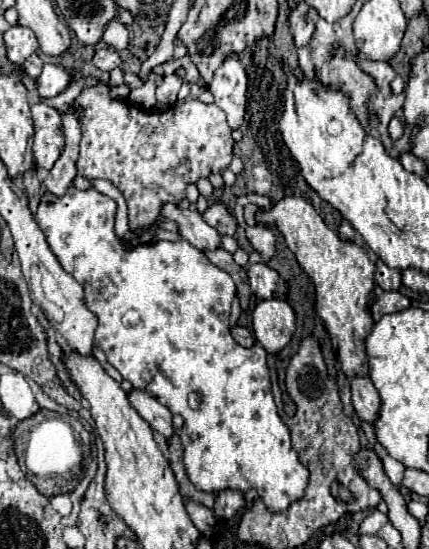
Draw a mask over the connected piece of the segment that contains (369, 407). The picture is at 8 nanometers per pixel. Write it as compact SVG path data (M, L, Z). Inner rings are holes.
M353 377L351 379L351 393L353 393L353 407L361 421L375 423L379 419L381 399L371 383L369 377Z

